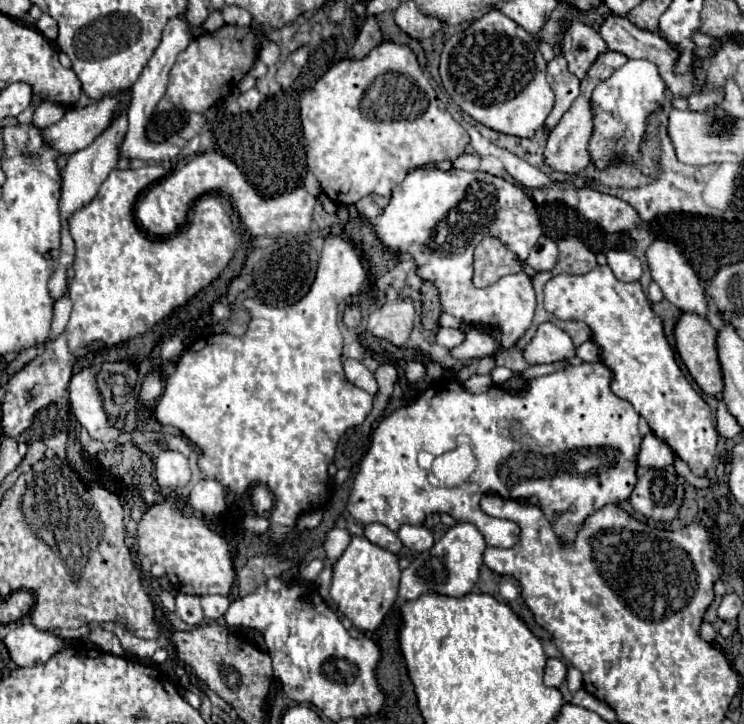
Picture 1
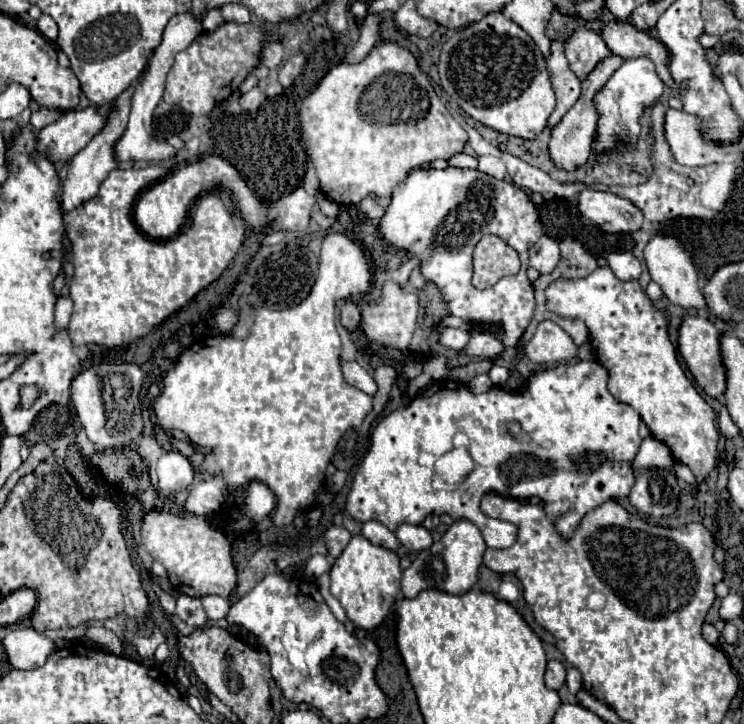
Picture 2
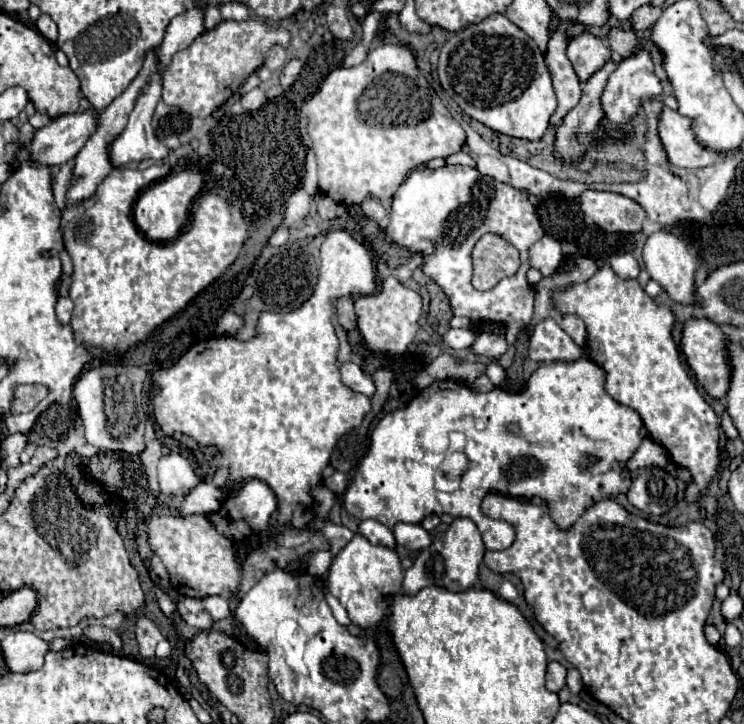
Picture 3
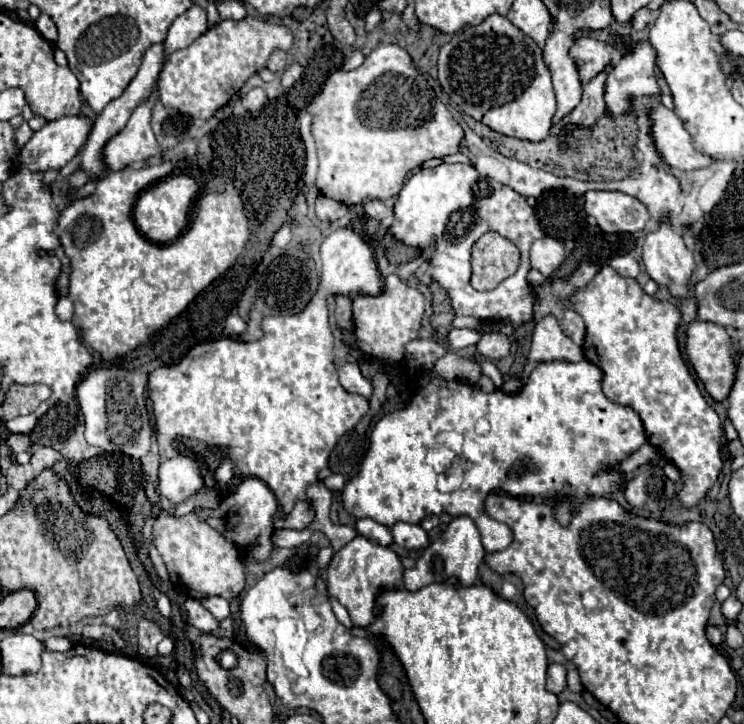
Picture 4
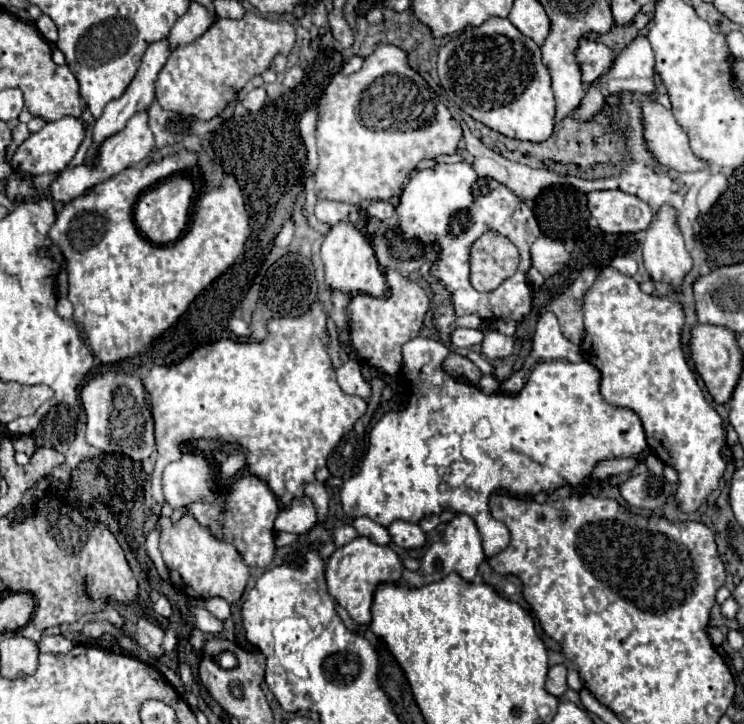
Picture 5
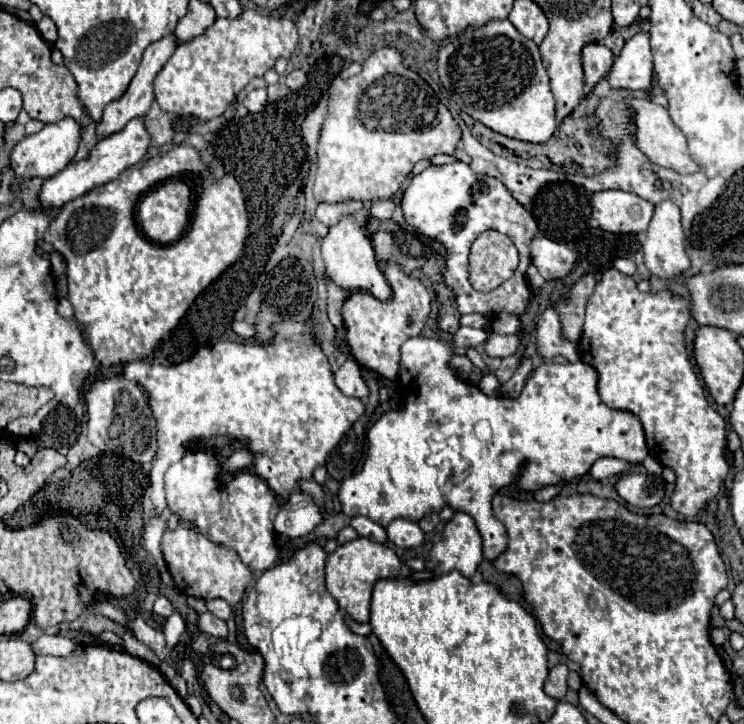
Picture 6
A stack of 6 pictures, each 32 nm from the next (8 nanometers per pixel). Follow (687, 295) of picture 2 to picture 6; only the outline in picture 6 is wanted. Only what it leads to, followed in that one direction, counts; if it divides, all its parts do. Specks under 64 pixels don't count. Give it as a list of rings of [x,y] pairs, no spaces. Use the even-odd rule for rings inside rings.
[[[662,200],[660,204],[654,206],[654,216],[652,222],[646,230],[646,240],[642,244],[644,248],[644,262],[648,266],[648,270],[654,276],[660,278],[674,278],[678,276],[682,270],[686,270],[690,266],[690,260],[684,252],[684,228],[682,228],[682,216],[680,216],[680,208],[670,202],[670,200]]]

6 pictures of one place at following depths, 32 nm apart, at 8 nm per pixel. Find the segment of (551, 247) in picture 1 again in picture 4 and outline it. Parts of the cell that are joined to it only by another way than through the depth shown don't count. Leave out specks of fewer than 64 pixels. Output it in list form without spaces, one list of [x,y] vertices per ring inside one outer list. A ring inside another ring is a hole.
[[[544,236],[544,238],[536,240],[530,248],[532,268],[540,270],[546,278],[550,278],[552,272],[556,272],[564,264],[566,258],[568,258],[568,254],[566,254],[564,244],[550,238],[550,236]]]

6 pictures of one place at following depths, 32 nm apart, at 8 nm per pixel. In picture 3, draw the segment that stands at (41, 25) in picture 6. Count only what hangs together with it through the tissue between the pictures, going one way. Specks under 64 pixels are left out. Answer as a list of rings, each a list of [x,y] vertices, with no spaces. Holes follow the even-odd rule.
[[[42,14],[42,16],[36,20],[36,28],[38,28],[40,34],[42,34],[46,40],[50,40],[50,42],[54,42],[54,40],[58,38],[56,24],[52,22],[52,18],[50,18],[48,14]]]

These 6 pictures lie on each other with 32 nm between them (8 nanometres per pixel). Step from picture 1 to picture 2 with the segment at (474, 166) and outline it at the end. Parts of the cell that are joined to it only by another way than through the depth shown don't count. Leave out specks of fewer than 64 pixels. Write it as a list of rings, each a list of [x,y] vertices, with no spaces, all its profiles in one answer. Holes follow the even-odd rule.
[[[464,152],[452,156],[452,158],[448,160],[448,164],[450,164],[450,166],[460,166],[460,168],[476,168],[476,166],[478,166],[476,158],[472,158],[472,156],[464,154]]]

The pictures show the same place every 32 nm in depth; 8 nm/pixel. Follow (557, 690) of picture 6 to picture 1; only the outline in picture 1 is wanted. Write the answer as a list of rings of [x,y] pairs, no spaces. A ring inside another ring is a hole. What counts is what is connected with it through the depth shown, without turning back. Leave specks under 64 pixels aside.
[[[550,658],[546,662],[544,684],[550,686],[550,688],[558,688],[564,680],[566,680],[566,664],[560,662],[560,660],[556,660],[556,658]]]

